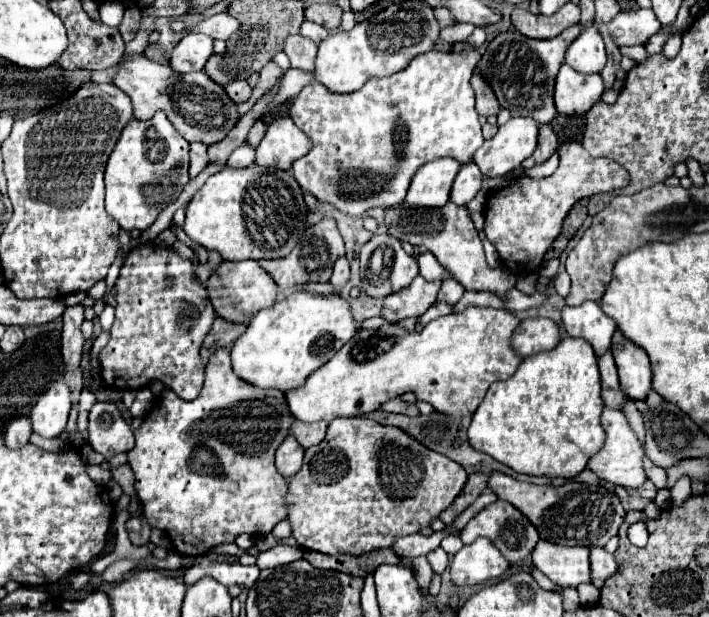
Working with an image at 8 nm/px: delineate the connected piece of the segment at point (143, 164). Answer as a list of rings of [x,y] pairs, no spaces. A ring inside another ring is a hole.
[[[156,112],[154,118],[142,122],[142,120],[130,120],[126,128],[120,134],[120,140],[114,148],[114,152],[108,158],[106,166],[106,212],[120,224],[122,230],[148,230],[158,214],[174,202],[174,198],[182,192],[182,188],[188,184],[188,142],[176,132],[176,128],[170,124],[164,112]]]

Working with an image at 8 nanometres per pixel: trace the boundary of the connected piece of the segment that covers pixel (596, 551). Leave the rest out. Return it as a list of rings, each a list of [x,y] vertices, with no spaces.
[[[592,548],[590,550],[590,566],[592,566],[592,580],[596,580],[596,578],[606,580],[618,568],[614,554],[608,554],[604,548]]]

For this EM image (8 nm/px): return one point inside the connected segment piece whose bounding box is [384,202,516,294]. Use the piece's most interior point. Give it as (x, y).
(448, 232)

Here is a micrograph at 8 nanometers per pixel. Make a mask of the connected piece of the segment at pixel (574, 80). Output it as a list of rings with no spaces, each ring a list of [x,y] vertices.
[[[562,64],[556,78],[556,110],[566,116],[586,114],[594,102],[606,92],[604,80],[600,74],[580,74],[568,64]]]

